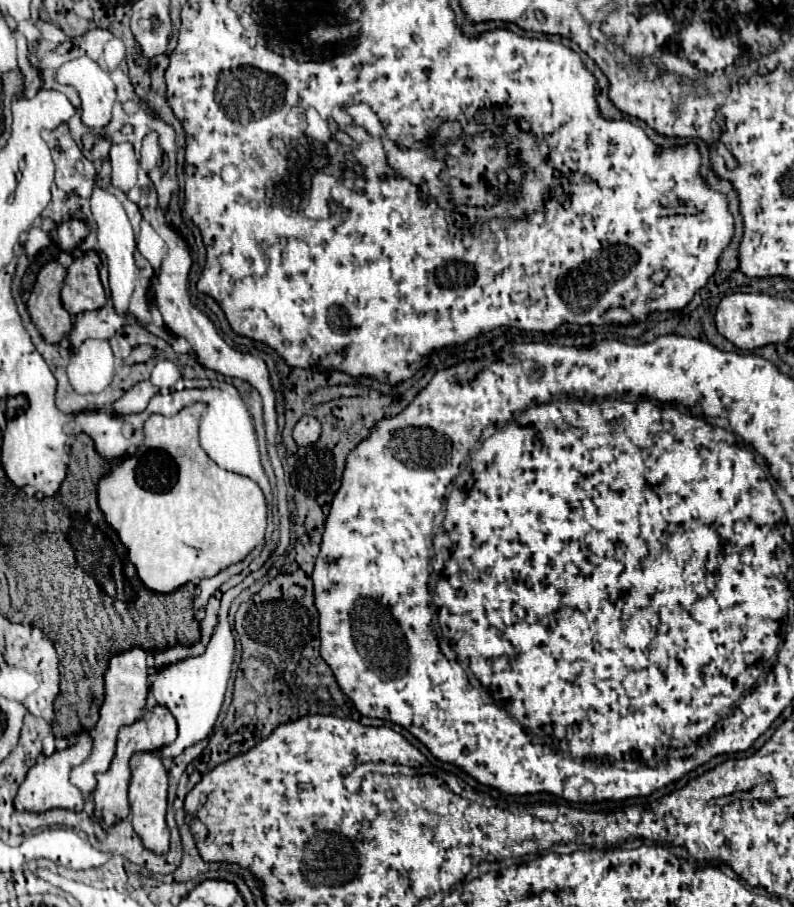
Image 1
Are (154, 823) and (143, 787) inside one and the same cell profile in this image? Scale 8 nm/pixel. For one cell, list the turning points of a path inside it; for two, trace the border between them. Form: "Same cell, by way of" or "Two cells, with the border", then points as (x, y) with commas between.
Same cell, by way of (157, 822)

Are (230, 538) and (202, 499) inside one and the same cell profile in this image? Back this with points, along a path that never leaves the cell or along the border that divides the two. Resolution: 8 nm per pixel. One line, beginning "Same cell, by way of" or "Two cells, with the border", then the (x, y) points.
Same cell, by way of (226, 515)

